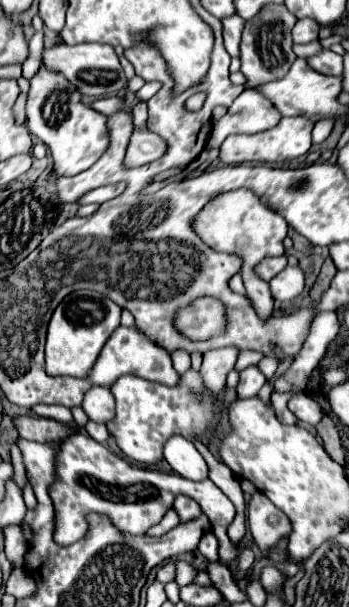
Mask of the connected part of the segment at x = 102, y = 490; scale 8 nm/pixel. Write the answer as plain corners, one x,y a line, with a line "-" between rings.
78,432
62,444
62,450
56,460
56,484
52,484
50,488
50,496
56,508
54,540
64,546
80,540
88,530
86,524
88,512
100,512
110,516
110,520
116,524
120,532
144,535
148,529
164,518
168,508
172,508
174,498
182,494
182,488
214,488
214,516
208,518
212,524
212,532
220,542
220,562
230,564
238,552
236,546
232,546
226,528
232,524
236,508
212,480
192,482
176,474
138,468
126,462
124,458
114,456
106,446
92,440
86,432

